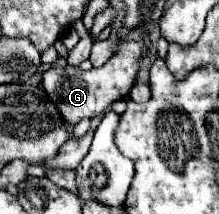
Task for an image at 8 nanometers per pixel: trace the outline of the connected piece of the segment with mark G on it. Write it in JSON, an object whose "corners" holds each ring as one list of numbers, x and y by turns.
{"corners":[[119,41,117,53,103,65,103,67,93,67,89,71,83,71,79,67,51,67,49,71,43,73,43,89,49,97,51,103,59,109,63,121,67,125,77,125,81,119,95,119,101,117,107,107,119,99,125,99,137,79,141,63,141,49,139,43,135,41]]}

